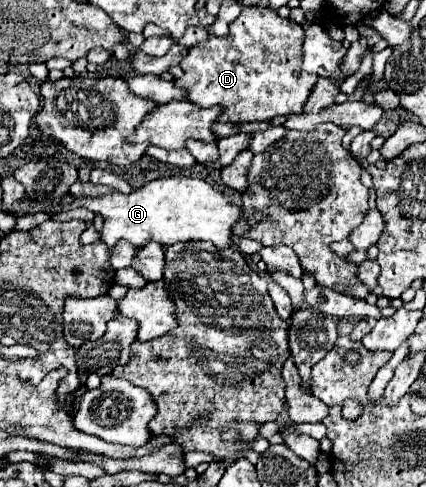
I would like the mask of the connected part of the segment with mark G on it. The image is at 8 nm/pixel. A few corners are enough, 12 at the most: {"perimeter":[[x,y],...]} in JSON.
{"perimeter":[[205,180],[77,198],[101,240],[235,246],[243,208]]}

